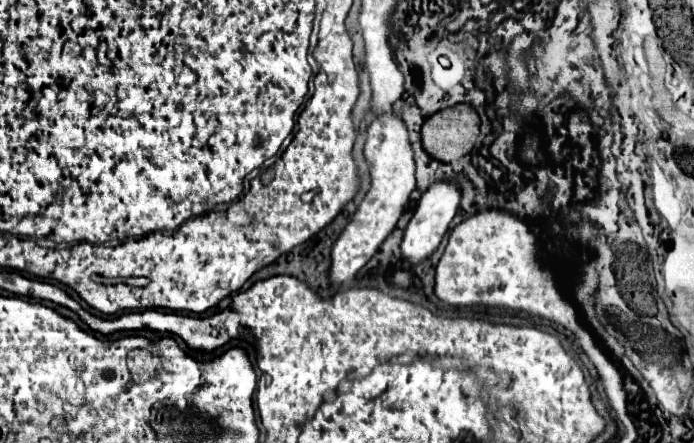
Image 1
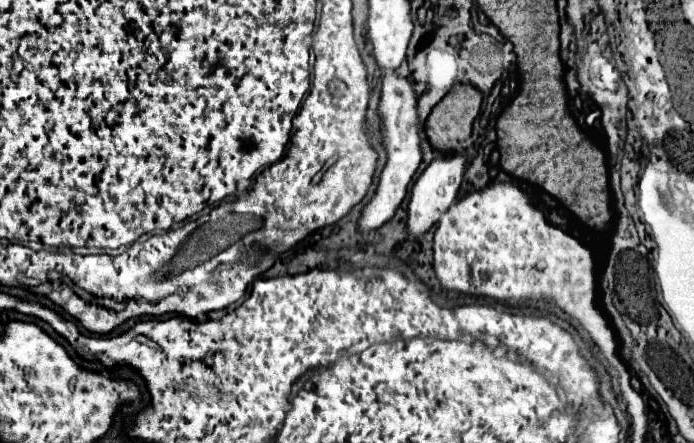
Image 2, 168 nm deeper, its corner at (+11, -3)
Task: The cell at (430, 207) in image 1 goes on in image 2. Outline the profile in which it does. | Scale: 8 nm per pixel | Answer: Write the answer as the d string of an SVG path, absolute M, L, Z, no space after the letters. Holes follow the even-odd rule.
M455 154L455 156L441 156L423 170L423 174L417 178L411 190L411 202L407 208L407 236L411 240L419 240L441 218L441 214L449 210L449 206L457 198L457 190L461 186L465 168L467 168L467 158Z

